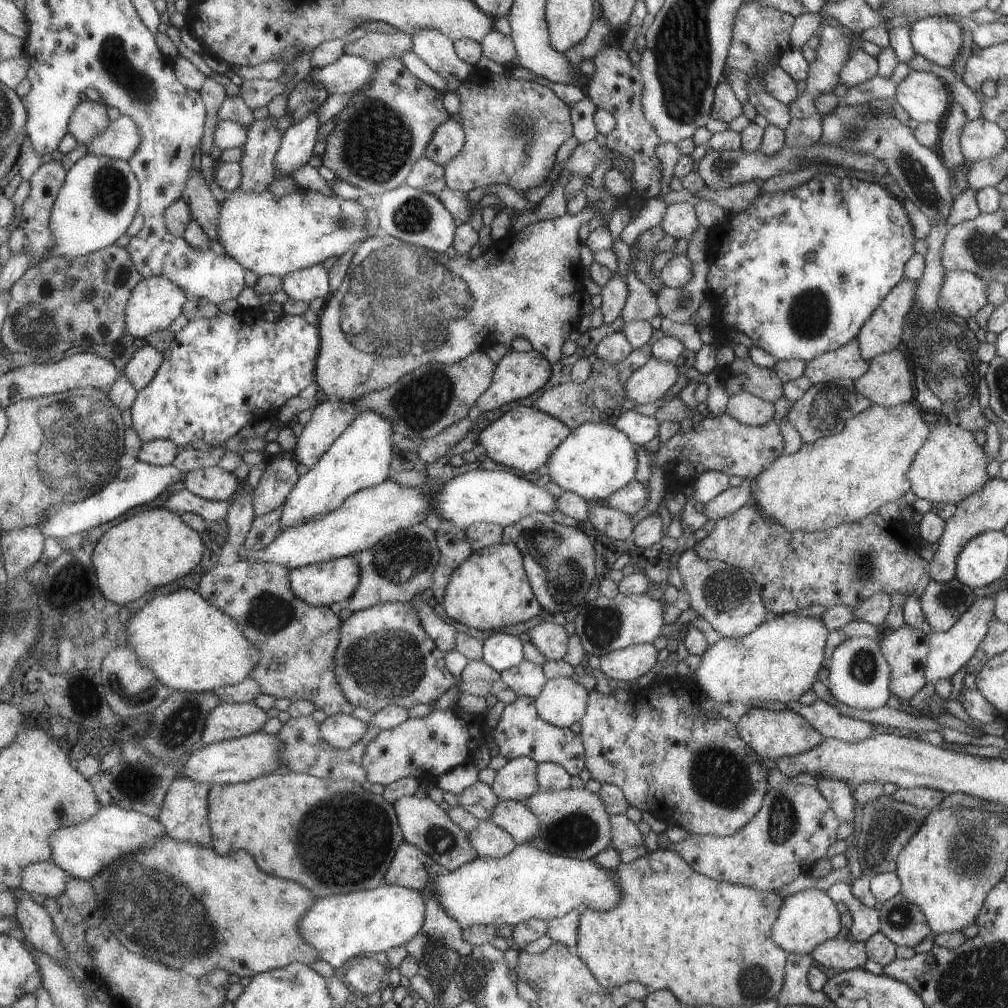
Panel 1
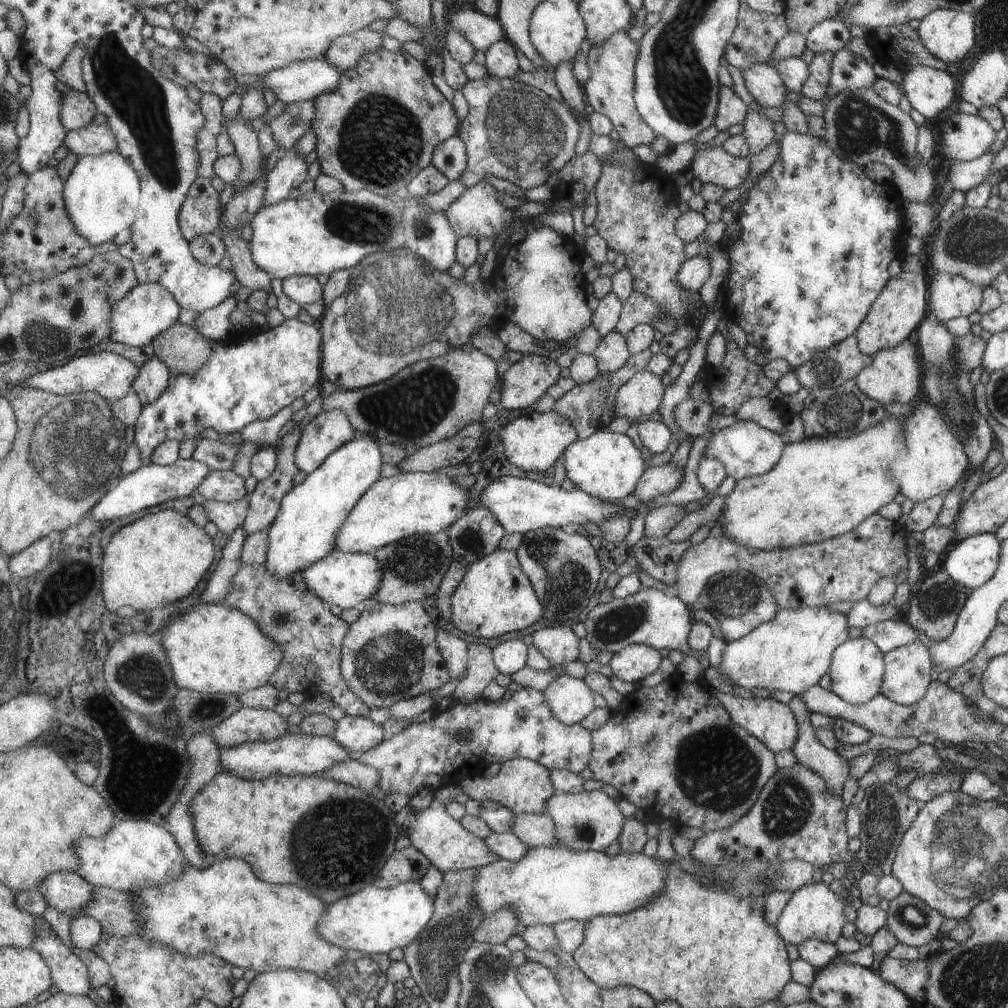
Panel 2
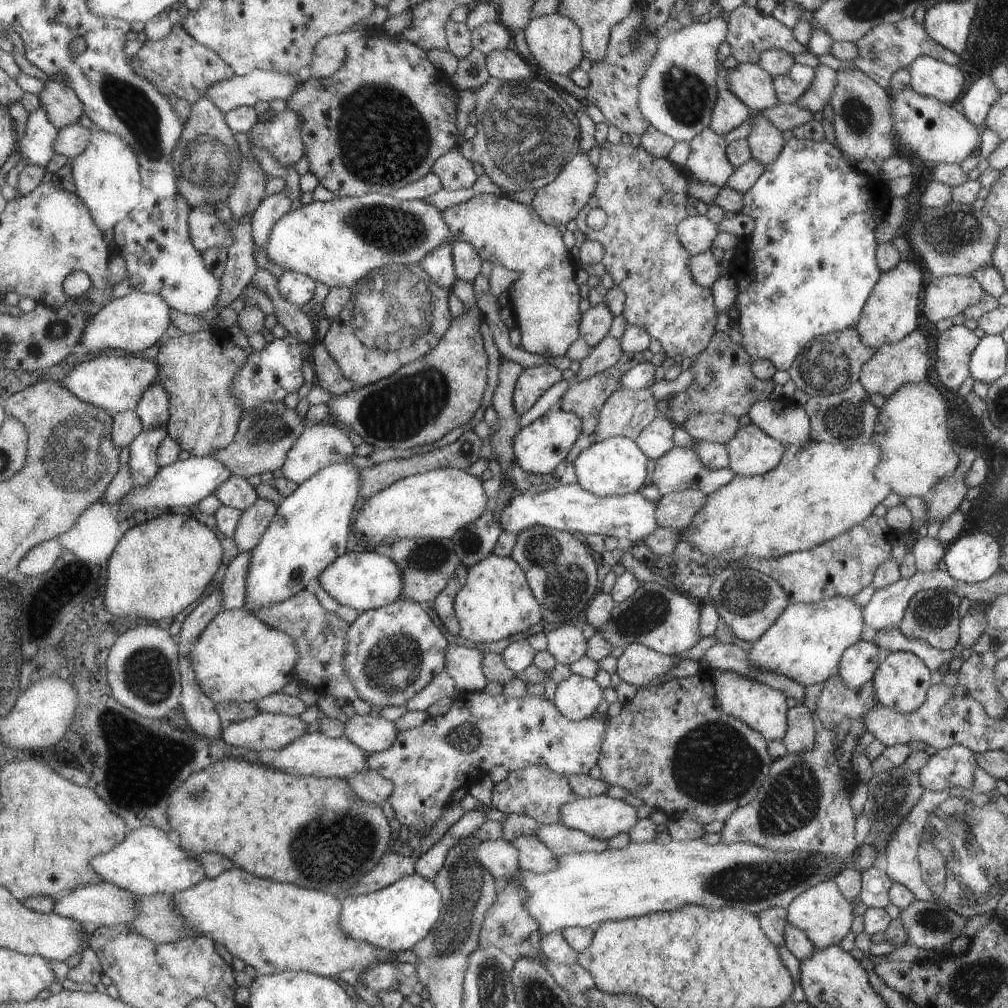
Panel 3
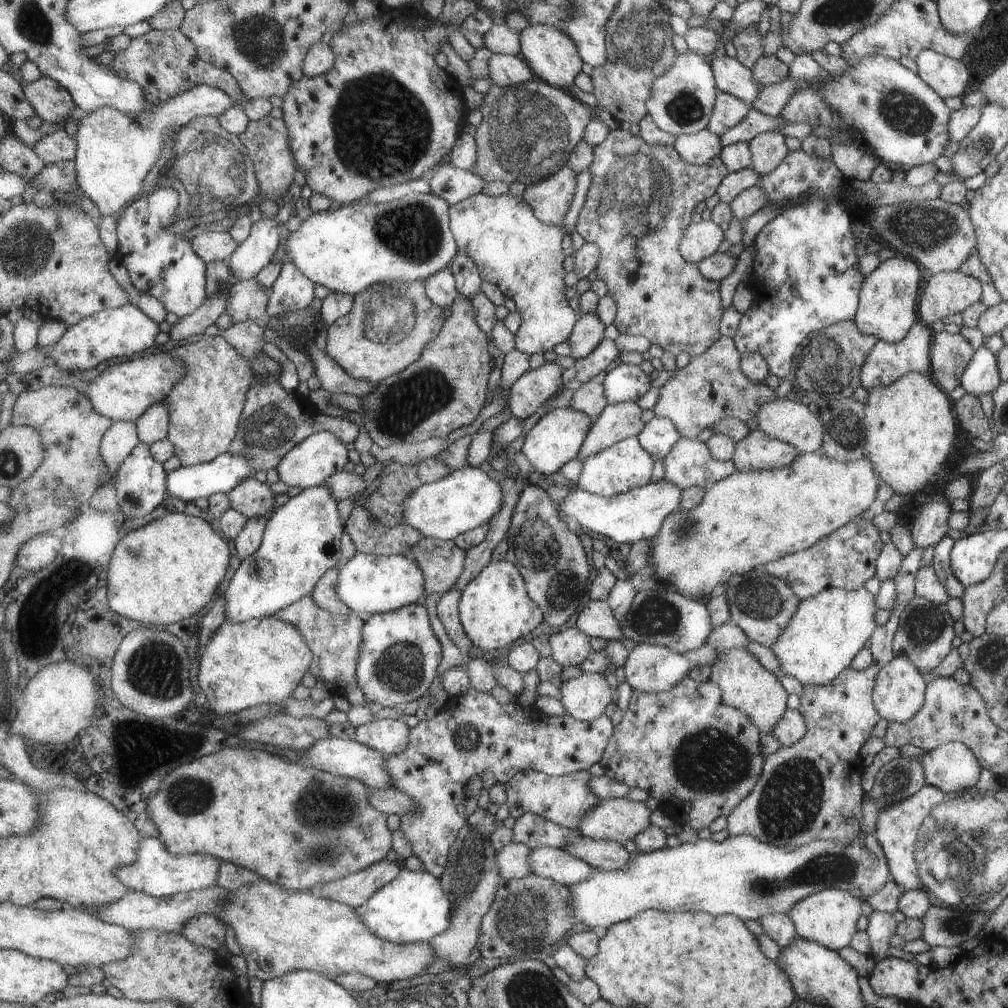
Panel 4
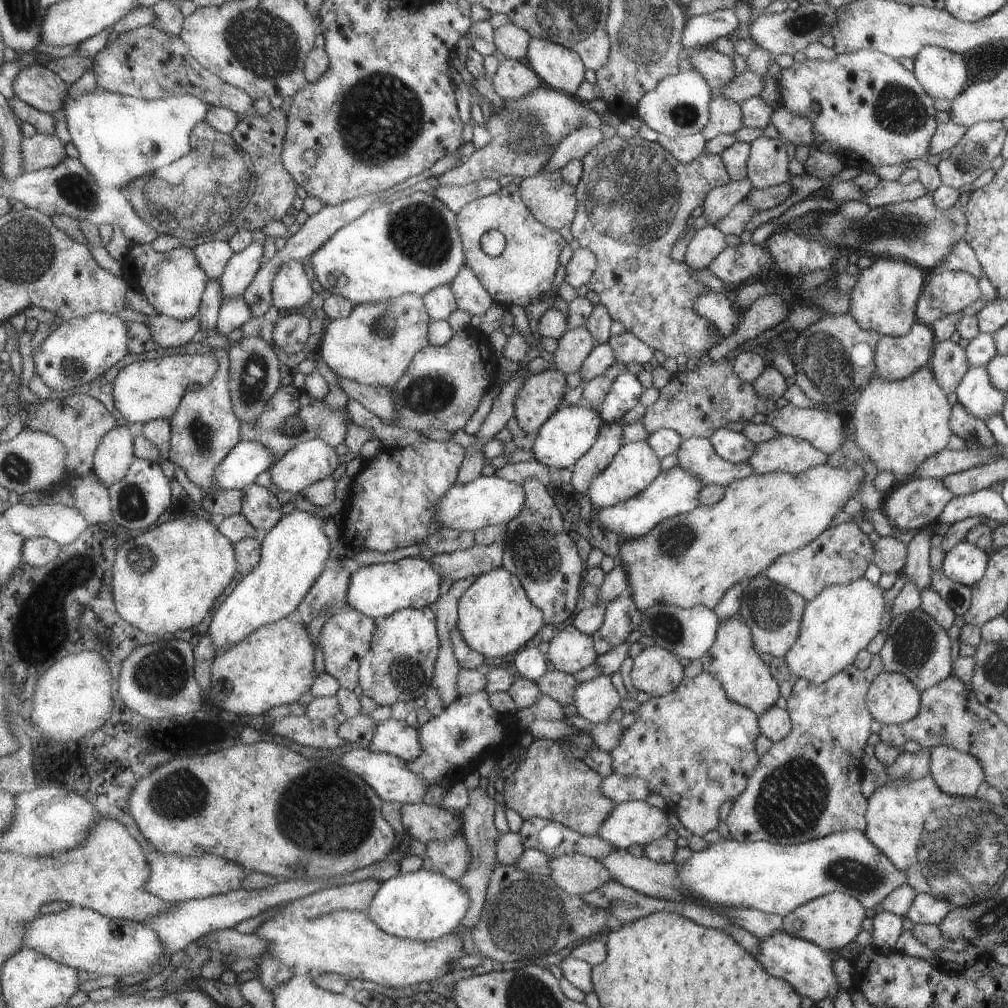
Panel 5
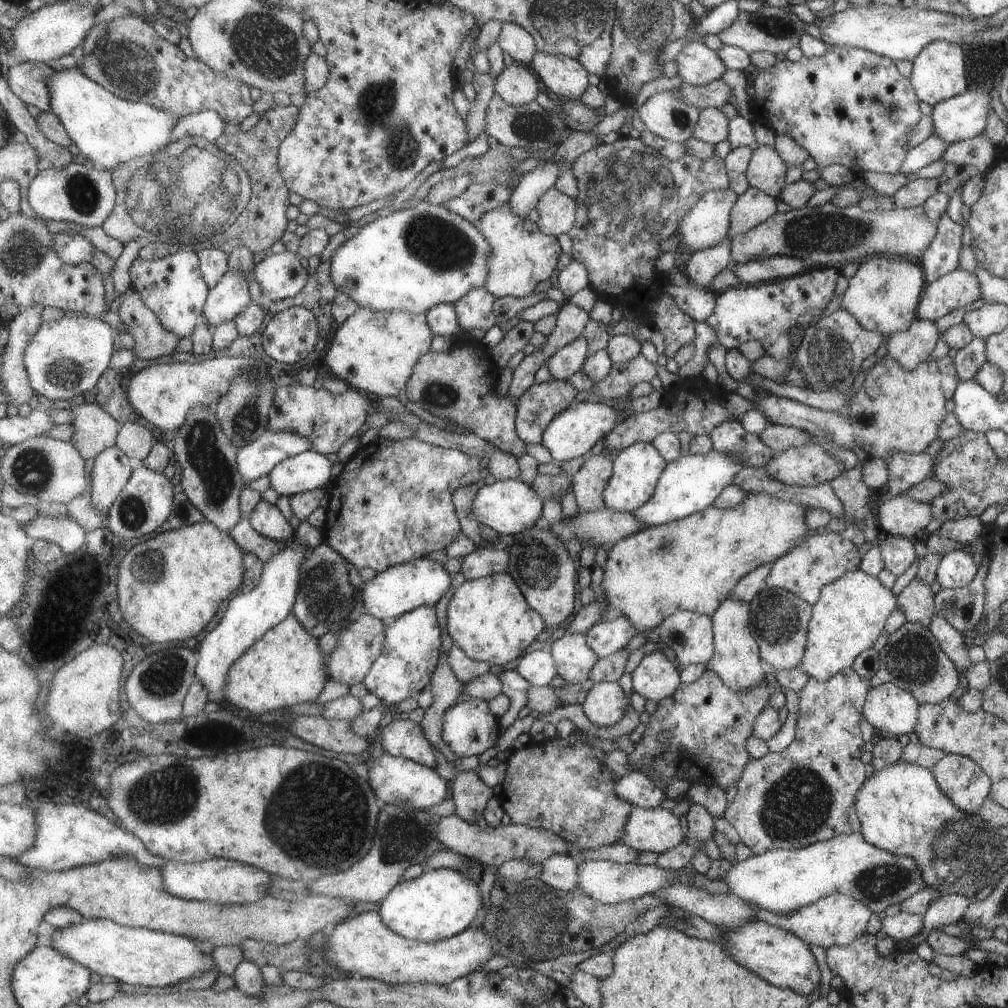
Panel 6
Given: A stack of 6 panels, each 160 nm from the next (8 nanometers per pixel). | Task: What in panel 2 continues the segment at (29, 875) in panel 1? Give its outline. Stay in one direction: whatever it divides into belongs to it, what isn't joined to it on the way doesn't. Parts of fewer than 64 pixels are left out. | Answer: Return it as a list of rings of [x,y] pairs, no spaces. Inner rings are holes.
[[[51,872],[42,884],[40,892],[45,896],[47,903],[53,909],[62,911],[85,910],[93,901],[93,890],[96,886],[90,884],[77,872]]]

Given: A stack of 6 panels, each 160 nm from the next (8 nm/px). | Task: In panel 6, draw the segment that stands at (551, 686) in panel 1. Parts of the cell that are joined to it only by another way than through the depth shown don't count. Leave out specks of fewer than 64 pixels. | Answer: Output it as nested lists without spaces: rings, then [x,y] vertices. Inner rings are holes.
[[[602,681],[593,683],[587,690],[581,709],[592,724],[609,727],[623,716],[627,702],[617,681]]]

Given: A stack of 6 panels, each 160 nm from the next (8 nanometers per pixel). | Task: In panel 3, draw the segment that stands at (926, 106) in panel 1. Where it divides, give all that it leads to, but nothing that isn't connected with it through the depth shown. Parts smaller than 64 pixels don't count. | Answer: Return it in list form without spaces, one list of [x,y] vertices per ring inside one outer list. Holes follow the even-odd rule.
[[[919,56],[907,68],[909,88],[919,96],[931,96],[942,103],[951,103],[963,90],[963,74],[957,66],[947,66],[931,56]]]

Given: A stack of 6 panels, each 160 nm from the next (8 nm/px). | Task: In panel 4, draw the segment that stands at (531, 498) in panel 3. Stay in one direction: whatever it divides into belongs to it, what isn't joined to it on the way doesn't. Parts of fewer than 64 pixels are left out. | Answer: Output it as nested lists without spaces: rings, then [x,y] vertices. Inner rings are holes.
[[[663,479],[657,482],[650,482],[647,485],[636,487],[628,492],[620,493],[619,495],[601,497],[589,492],[581,491],[580,489],[569,492],[567,496],[563,496],[559,503],[554,505],[558,510],[559,520],[564,521],[565,517],[575,520],[575,523],[580,526],[581,531],[587,530],[589,534],[609,538],[615,543],[638,543],[642,539],[651,539],[658,535],[659,528],[662,527],[662,522],[670,515],[682,501],[682,490],[673,484],[667,484]]]

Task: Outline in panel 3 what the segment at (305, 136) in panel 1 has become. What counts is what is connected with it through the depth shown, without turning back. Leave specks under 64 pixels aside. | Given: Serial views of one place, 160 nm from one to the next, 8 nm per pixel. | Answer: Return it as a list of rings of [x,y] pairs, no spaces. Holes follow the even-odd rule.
[[[284,187],[277,194],[269,195],[259,204],[259,208],[253,212],[253,239],[257,250],[266,250],[271,237],[271,230],[291,212],[291,202],[287,188]]]

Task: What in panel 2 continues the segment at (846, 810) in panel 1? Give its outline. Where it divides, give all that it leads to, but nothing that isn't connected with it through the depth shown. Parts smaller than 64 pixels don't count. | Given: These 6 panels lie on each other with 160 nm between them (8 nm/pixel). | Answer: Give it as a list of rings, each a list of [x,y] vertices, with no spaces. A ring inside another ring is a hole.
[[[793,695],[788,706],[793,710],[799,724],[797,742],[790,752],[798,763],[817,773],[826,782],[829,793],[840,796],[848,777],[847,761],[834,750],[827,750],[819,744],[813,728],[816,719],[807,716],[808,709],[797,695]]]

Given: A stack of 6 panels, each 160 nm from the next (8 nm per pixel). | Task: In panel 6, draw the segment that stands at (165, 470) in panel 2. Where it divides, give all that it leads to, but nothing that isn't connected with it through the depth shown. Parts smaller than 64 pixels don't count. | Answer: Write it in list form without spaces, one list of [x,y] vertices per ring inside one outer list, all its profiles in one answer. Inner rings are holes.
[[[269,432],[255,442],[238,449],[238,470],[248,485],[252,480],[269,475],[283,460],[313,449],[307,436],[295,432]]]

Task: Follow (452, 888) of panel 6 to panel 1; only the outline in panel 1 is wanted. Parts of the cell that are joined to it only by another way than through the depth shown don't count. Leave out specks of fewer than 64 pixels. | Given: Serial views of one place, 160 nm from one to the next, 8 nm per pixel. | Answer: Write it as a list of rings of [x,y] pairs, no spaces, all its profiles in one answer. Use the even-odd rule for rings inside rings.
[[[381,883],[376,889],[357,891],[344,895],[317,898],[317,902],[302,918],[300,933],[302,937],[320,952],[320,958],[334,968],[343,966],[349,958],[361,958],[365,952],[389,952],[395,946],[406,945],[413,940],[426,923],[427,905],[422,891]]]

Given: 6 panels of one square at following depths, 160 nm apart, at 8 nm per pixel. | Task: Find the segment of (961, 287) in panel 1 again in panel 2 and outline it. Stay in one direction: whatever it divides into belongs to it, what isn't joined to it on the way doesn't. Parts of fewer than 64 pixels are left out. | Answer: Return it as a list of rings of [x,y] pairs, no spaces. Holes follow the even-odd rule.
[[[933,274],[930,279],[929,313],[943,324],[956,317],[967,317],[980,308],[981,287],[961,276]]]

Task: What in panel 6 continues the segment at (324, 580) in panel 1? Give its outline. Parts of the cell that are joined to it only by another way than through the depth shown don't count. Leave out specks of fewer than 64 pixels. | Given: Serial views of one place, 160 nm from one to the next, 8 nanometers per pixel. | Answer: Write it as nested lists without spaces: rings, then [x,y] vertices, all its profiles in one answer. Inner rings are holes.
[[[426,557],[419,558],[387,568],[387,571],[373,576],[369,582],[366,582],[366,588],[363,590],[364,603],[369,615],[389,623],[421,606],[435,607],[435,604],[451,590],[451,582],[453,582],[453,576],[443,564],[433,562]]]

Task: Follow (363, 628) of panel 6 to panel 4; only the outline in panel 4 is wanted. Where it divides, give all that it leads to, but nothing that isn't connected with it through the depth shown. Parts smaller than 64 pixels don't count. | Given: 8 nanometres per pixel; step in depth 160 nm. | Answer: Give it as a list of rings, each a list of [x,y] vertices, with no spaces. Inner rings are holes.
[[[308,595],[302,600],[283,608],[274,615],[279,620],[285,620],[299,628],[307,644],[314,653],[314,660],[310,665],[310,672],[317,680],[331,684],[332,694],[343,696],[353,692],[358,687],[359,650],[362,648],[362,631],[365,622],[352,612],[348,615],[333,614],[315,604],[315,600]]]

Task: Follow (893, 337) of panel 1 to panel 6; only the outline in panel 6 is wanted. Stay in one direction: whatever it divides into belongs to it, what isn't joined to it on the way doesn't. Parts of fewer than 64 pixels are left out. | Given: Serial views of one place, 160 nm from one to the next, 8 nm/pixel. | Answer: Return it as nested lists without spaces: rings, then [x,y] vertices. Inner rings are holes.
[[[872,256],[860,261],[857,271],[849,278],[839,309],[849,312],[863,329],[879,332],[886,337],[910,328],[911,320],[916,318],[915,306],[918,306],[921,288],[923,274],[915,262],[907,262],[907,258]]]

